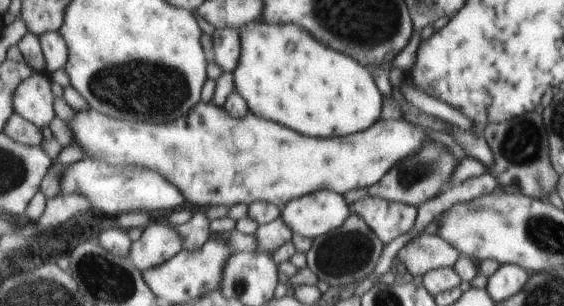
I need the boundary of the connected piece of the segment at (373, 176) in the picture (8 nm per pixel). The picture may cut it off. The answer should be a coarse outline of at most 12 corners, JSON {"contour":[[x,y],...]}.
{"contour":[[202,101],[174,124],[91,107],[72,142],[205,208],[378,183],[430,142],[390,115],[322,140]]}

